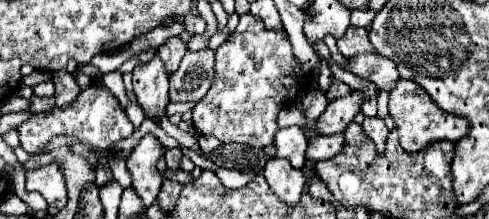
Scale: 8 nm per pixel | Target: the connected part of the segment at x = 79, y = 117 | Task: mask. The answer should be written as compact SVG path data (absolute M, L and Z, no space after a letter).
M91 84L89 88L79 92L75 104L69 104L67 108L53 108L51 112L43 112L43 114L33 114L29 120L17 126L17 132L19 132L21 148L31 156L41 154L53 136L63 136L63 134L77 138L77 142L87 146L91 152L99 156L107 156L113 144L133 134L133 126L127 120L119 100L107 88Z

